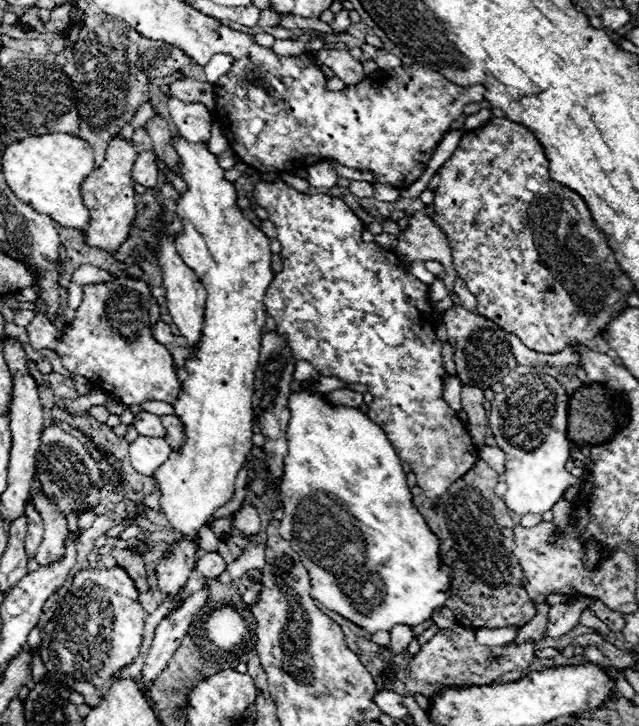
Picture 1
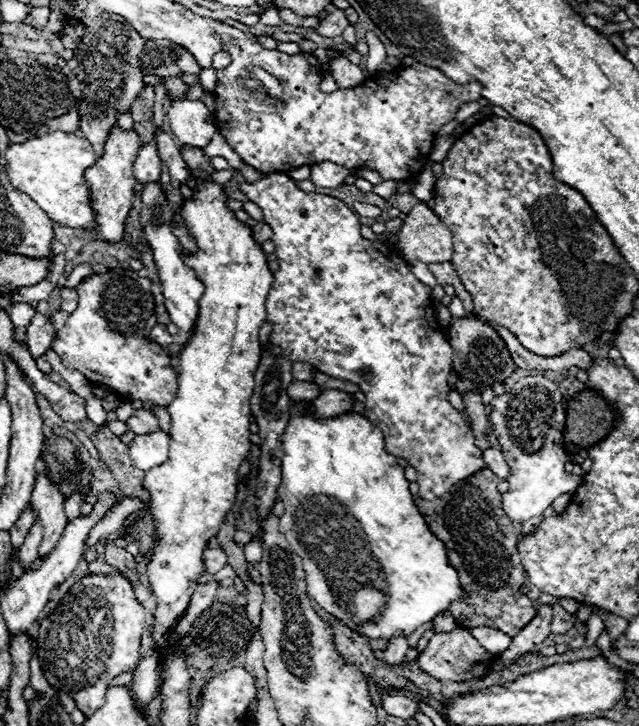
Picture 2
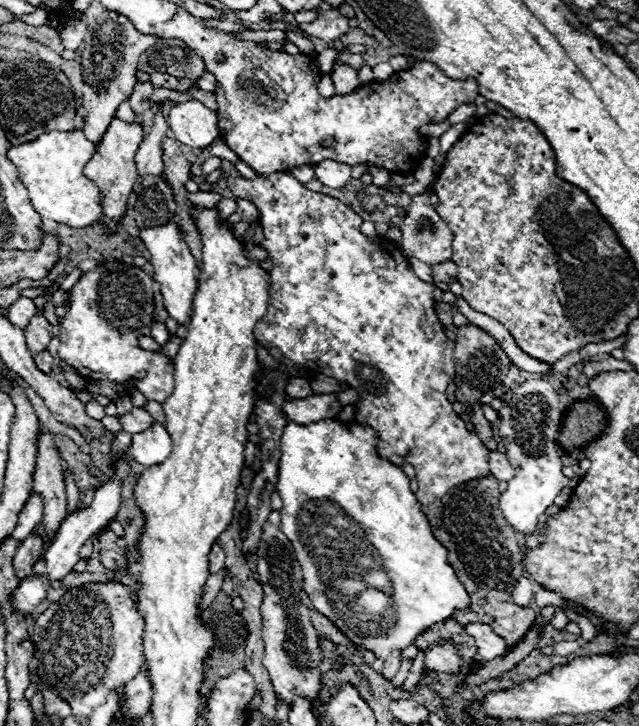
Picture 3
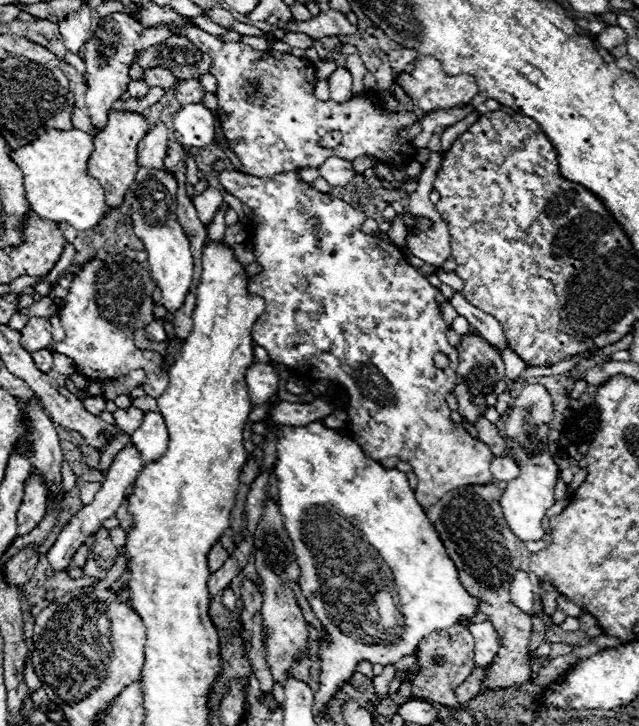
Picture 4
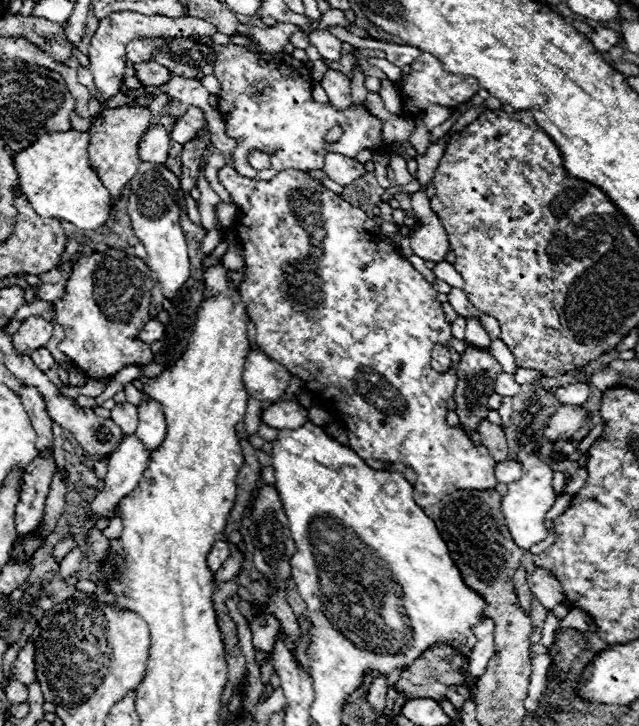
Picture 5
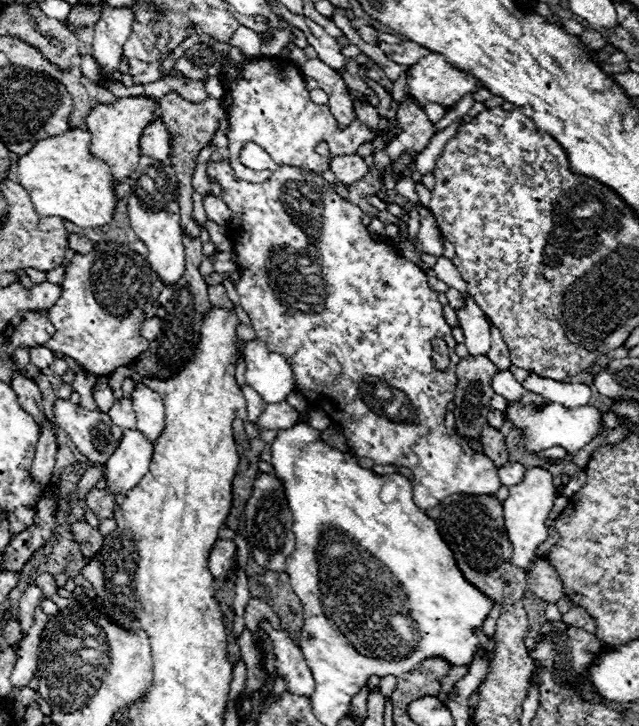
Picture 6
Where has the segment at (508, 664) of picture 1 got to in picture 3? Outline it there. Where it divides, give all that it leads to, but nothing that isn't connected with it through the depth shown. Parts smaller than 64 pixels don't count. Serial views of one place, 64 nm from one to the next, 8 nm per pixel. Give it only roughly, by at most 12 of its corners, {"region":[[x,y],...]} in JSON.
{"region":[[432,646],[424,658],[426,668],[454,672],[458,656],[454,646]]}

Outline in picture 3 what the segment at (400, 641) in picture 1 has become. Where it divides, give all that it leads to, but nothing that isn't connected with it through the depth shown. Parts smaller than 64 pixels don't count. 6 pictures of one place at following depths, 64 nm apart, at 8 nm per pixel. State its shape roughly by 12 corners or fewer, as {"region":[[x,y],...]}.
{"region":[[394,652],[386,662],[382,676],[392,680],[400,666],[400,652]]}

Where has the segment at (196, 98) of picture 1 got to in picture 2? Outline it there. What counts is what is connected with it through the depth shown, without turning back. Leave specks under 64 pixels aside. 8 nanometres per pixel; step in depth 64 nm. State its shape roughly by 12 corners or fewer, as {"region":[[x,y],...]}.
{"region":[[162,78],[168,92],[180,96],[188,90],[180,78]]}

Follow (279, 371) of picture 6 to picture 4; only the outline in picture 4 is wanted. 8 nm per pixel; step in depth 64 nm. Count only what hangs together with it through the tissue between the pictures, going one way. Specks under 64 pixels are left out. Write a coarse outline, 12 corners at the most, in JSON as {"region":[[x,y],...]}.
{"region":[[250,364],[246,386],[252,404],[278,394],[278,370]]}

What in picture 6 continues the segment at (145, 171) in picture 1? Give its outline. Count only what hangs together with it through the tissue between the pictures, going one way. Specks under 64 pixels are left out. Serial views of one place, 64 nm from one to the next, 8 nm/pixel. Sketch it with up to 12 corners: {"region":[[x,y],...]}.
{"region":[[152,120],[140,138],[140,154],[168,160],[170,136]]}

